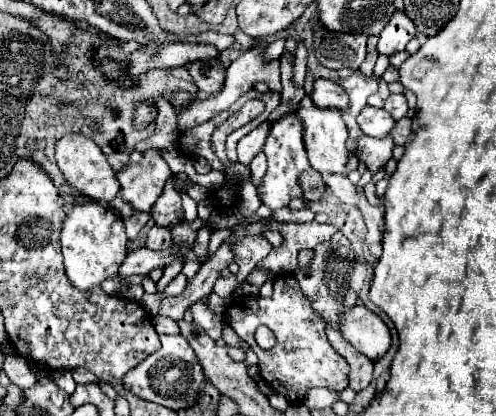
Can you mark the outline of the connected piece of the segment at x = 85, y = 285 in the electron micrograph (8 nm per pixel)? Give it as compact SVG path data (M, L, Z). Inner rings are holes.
M92 200L74 204L66 212L60 232L66 276L78 290L90 290L94 286L100 286L106 278L114 278L118 274L118 266L126 258L126 242L128 238L124 232L124 222L110 208Z

